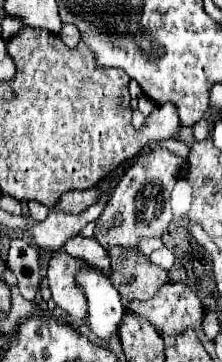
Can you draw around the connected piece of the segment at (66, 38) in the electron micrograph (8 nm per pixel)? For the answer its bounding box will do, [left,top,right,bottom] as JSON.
[59,25,81,49]

